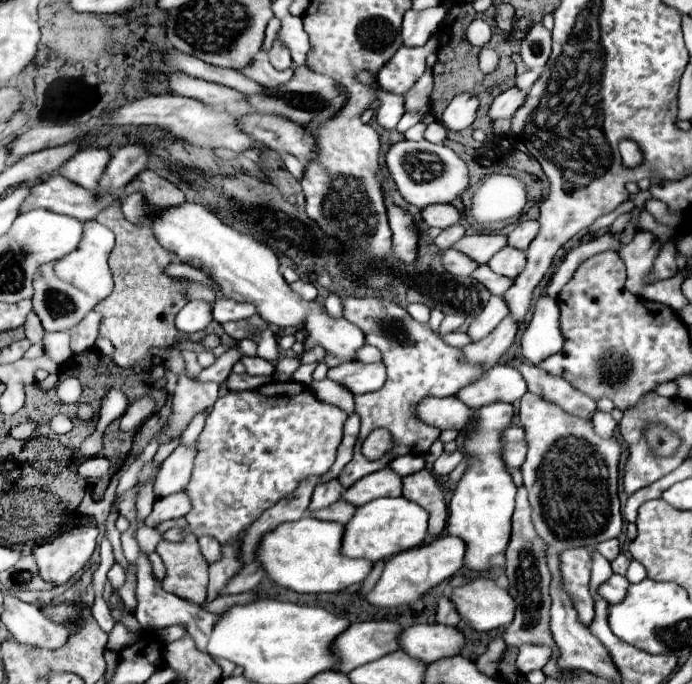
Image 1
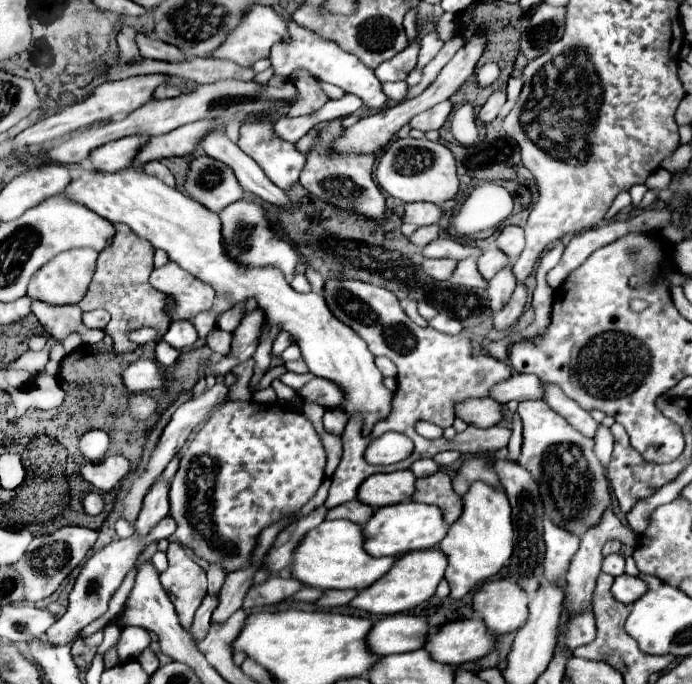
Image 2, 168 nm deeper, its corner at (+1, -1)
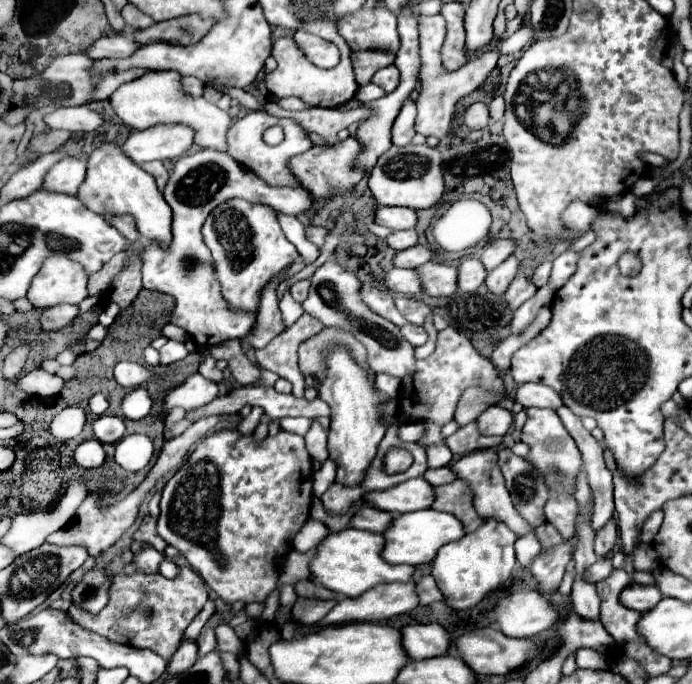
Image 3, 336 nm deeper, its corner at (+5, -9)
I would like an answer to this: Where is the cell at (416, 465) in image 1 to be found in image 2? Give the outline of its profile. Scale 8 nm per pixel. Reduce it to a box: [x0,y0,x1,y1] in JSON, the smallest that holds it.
[410,460,440,478]

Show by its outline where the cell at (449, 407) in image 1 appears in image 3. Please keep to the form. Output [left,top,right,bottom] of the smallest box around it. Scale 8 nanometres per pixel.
[476,406,512,436]

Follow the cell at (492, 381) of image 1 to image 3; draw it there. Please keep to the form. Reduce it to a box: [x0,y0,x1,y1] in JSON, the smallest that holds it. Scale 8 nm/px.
[514,382,562,410]

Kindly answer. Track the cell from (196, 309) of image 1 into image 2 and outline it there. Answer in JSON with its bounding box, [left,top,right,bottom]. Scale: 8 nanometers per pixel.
[162,320,198,350]

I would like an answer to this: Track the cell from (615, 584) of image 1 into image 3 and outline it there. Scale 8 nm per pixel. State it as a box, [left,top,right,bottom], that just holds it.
[620,582,662,612]

